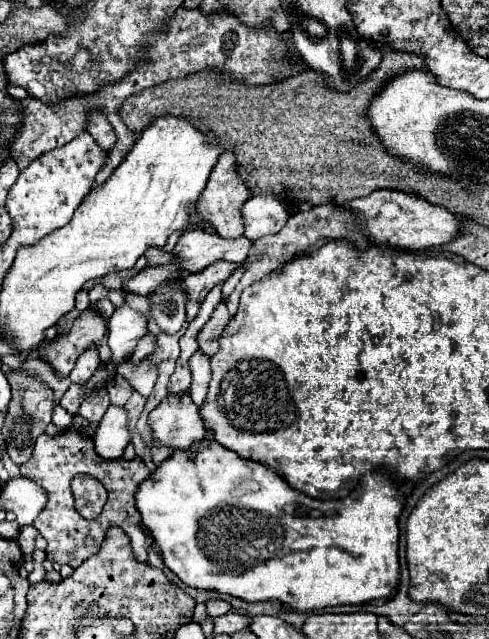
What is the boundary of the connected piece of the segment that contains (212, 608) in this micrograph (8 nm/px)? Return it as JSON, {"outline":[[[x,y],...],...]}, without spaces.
{"outline":[[[209,600],[207,604],[207,614],[209,616],[221,616],[221,614],[225,614],[225,612],[229,612],[231,610],[231,604],[229,602],[225,602],[225,600]]]}

